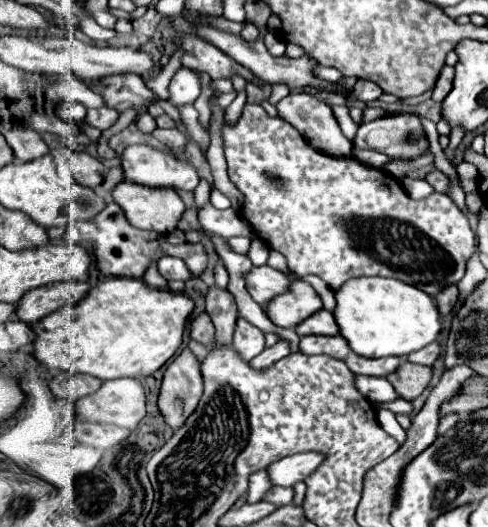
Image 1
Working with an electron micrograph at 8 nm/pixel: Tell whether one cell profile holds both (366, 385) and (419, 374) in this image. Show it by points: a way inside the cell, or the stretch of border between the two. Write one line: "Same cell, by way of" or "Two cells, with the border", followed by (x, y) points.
Two cells, with the border (387, 378), (389, 380), (389, 383), (392, 383), (393, 387), (397, 390), (397, 393), (399, 393), (400, 398)

